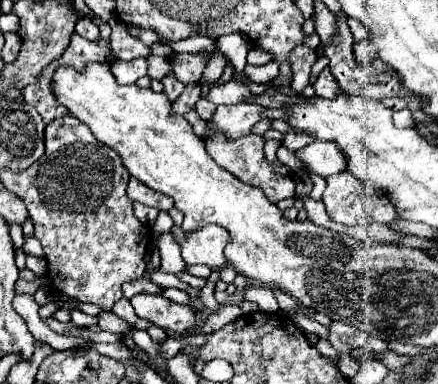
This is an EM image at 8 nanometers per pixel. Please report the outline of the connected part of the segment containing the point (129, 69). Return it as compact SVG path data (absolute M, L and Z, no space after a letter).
M116 59L110 65L112 75L116 77L116 81L120 81L120 85L128 85L128 83L136 83L140 77L146 75L146 59L132 59L132 61L120 61Z

